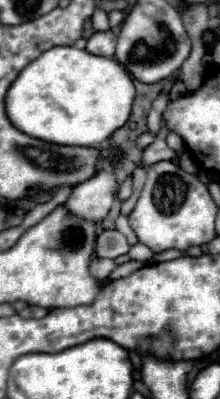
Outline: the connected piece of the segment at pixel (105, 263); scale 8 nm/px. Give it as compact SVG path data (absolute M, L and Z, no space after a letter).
M94 257L92 263L90 263L90 275L92 275L94 279L104 281L104 279L110 275L110 271L112 271L114 267L116 267L116 263L114 263L112 259L100 259L100 257Z

